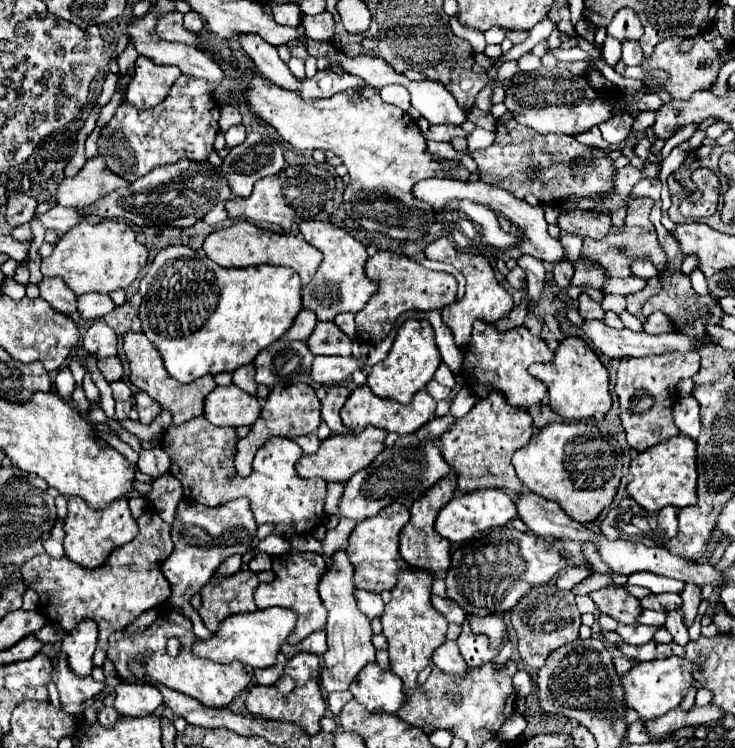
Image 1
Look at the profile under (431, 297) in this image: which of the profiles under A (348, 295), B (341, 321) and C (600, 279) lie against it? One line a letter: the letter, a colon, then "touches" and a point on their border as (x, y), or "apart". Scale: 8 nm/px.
A: touches (372, 280)
B: touches (355, 326)
C: apart

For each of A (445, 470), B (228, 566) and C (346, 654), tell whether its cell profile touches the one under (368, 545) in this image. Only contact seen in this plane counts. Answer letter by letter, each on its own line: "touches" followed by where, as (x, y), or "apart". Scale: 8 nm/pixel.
A: touches (383, 508)
B: apart
C: touches (353, 565)

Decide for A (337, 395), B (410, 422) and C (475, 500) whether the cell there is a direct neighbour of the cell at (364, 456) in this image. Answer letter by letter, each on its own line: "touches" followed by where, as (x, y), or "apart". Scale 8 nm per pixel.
A: touches (340, 434)
B: touches (367, 426)
C: apart

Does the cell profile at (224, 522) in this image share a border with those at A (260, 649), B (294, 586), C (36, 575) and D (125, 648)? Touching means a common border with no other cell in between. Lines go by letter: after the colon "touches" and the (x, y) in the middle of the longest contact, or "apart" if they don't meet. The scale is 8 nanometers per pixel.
A: touches (205, 639)
B: apart
C: touches (169, 554)
D: touches (189, 619)

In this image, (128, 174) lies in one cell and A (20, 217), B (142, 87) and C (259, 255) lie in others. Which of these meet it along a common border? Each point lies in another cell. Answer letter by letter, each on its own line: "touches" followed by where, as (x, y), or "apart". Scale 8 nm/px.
A: apart
B: touches (154, 105)
C: apart

